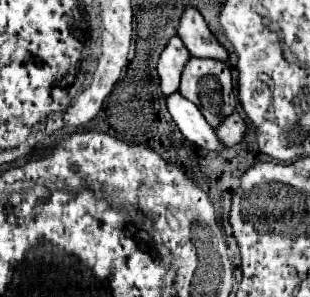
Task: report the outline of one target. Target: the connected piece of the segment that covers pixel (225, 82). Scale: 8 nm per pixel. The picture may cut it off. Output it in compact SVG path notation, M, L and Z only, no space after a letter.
M191 57L189 63L185 65L183 77L181 77L181 89L179 93L189 99L191 103L197 105L197 109L203 113L203 117L207 119L207 123L211 127L217 127L225 117L229 117L229 113L233 113L237 109L237 97L235 97L235 87L233 87L233 77L227 65L223 65L221 61L211 61L211 59L197 59Z

